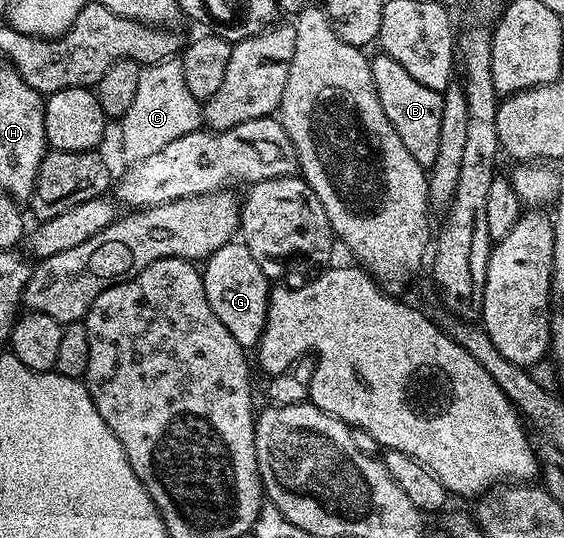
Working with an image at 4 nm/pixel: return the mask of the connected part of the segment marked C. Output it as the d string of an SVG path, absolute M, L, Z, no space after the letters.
M177 59L163 60L158 64L142 66L140 84L129 112L120 120L123 127L125 157L130 163L143 160L152 153L162 150L165 145L200 130L202 126L202 104L193 97L185 84L182 62Z

